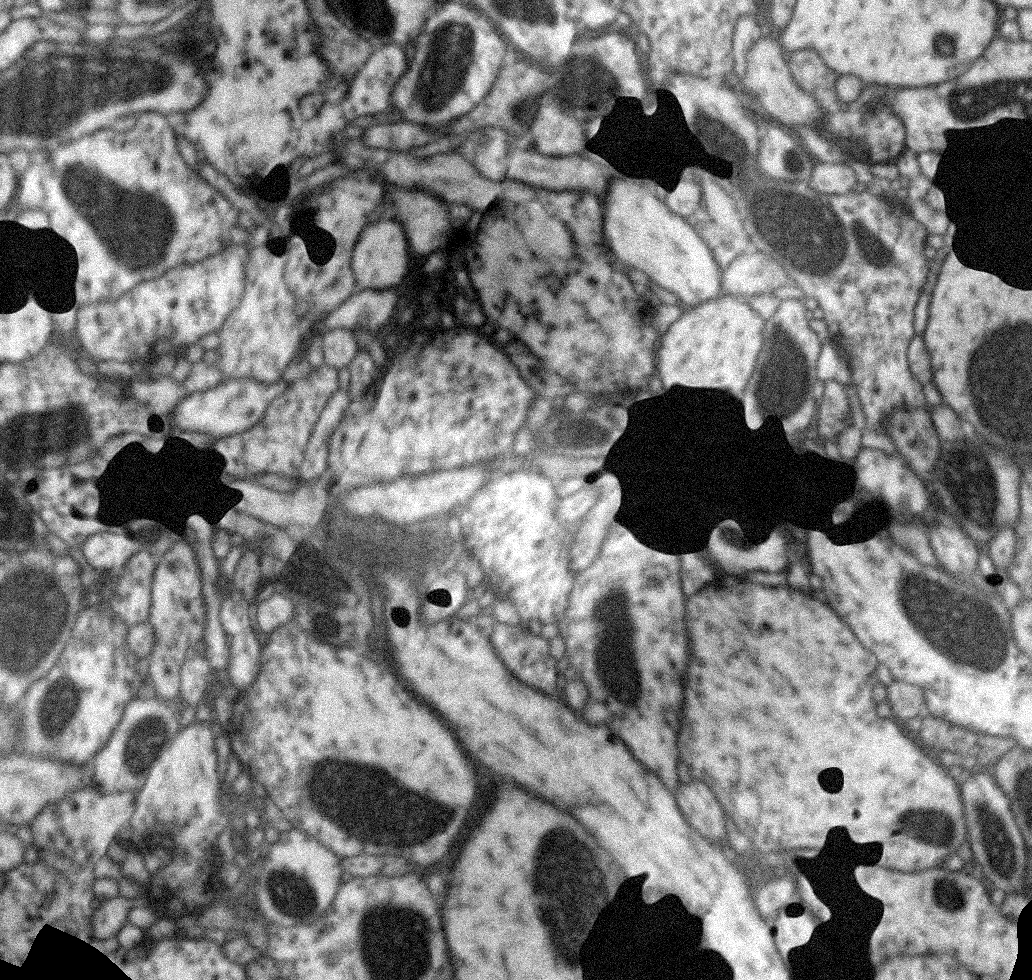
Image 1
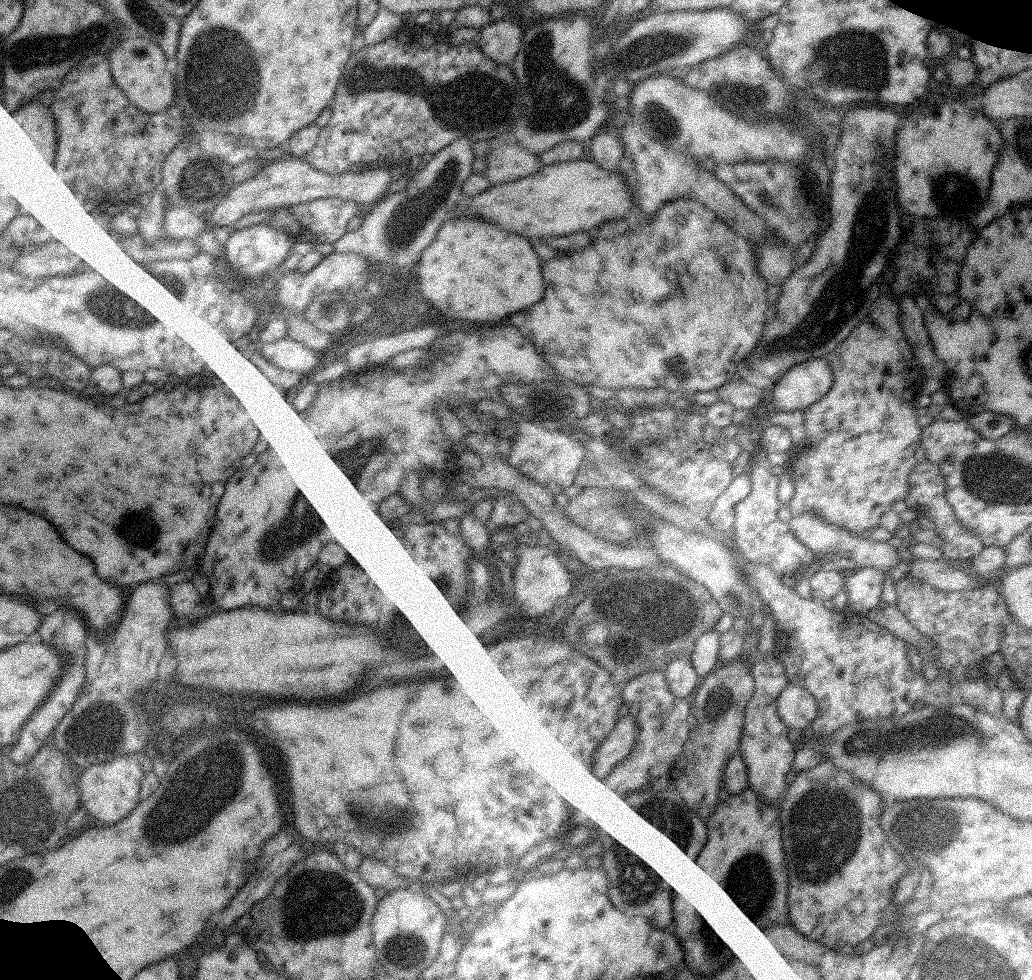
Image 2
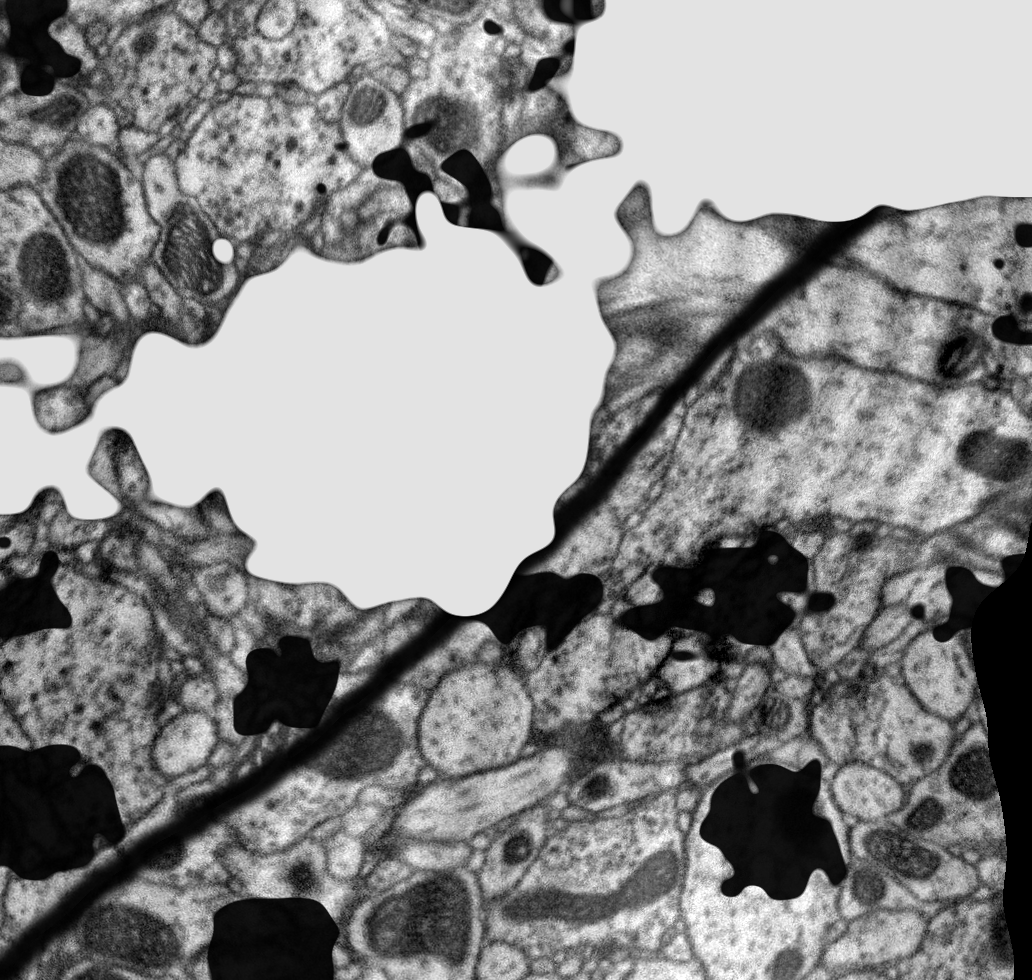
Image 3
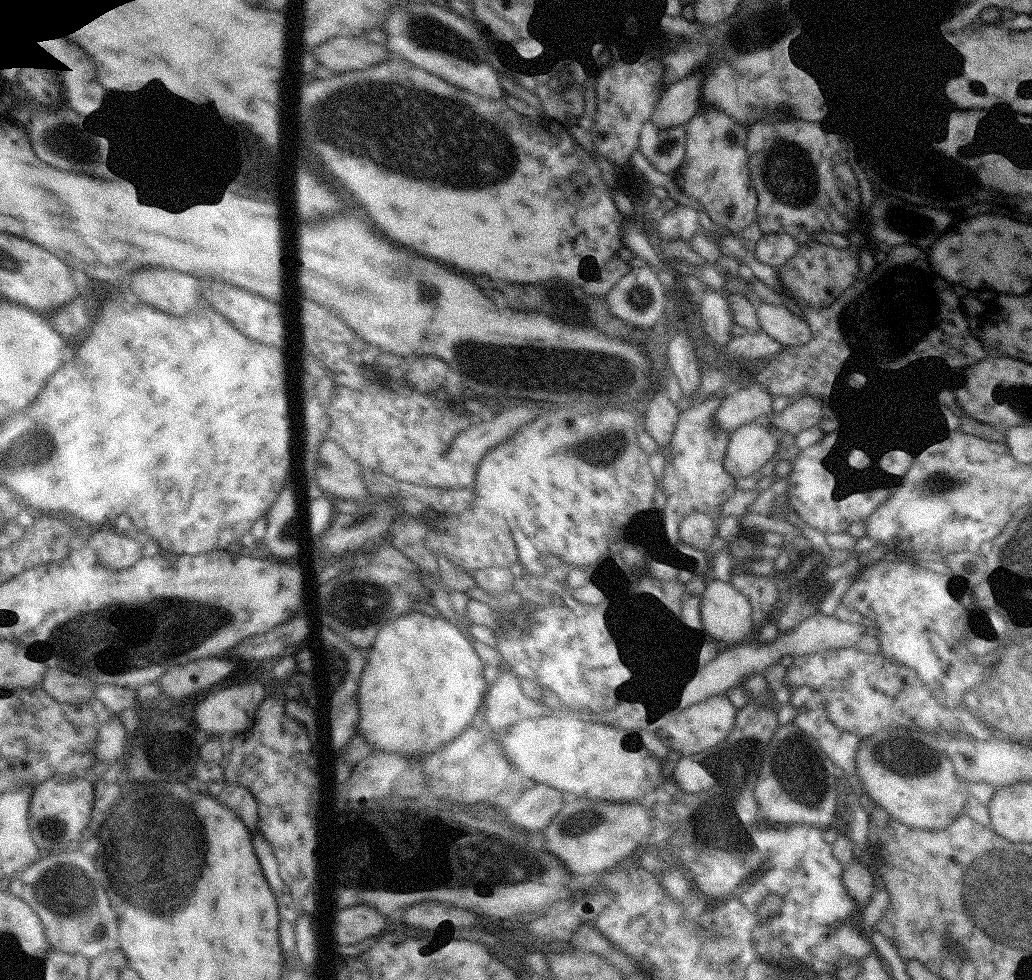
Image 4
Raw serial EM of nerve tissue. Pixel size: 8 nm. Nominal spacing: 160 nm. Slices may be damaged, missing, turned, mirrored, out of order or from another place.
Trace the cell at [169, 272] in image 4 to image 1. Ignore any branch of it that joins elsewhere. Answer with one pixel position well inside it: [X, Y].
[700, 807]

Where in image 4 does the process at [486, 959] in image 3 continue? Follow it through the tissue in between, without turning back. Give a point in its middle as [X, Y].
[348, 926]

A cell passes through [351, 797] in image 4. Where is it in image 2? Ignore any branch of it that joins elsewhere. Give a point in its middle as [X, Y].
[510, 162]

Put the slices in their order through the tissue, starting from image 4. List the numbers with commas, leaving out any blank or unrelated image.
4, 1, 2, 3

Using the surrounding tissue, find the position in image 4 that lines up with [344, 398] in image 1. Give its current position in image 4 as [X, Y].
[655, 502]

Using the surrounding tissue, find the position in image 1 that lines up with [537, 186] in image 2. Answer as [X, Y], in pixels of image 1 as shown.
[713, 271]

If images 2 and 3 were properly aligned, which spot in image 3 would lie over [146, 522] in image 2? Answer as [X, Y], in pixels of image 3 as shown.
[755, 401]

